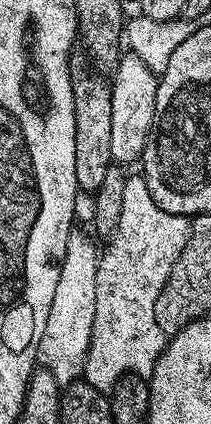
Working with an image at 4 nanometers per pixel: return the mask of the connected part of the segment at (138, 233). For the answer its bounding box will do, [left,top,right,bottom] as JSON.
[82,174,191,392]

